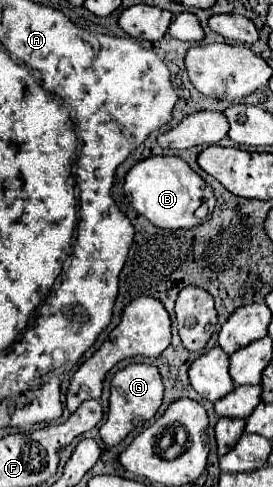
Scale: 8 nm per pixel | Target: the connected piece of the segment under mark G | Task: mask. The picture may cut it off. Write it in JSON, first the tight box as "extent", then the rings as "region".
{"extent":[100,364,164,446],"region":[[[128,364],[126,368],[118,370],[112,378],[112,390],[110,390],[110,410],[106,422],[100,426],[100,438],[106,446],[120,444],[132,428],[136,428],[140,422],[150,420],[156,410],[162,404],[164,386],[162,378],[156,366],[152,364]]]}

